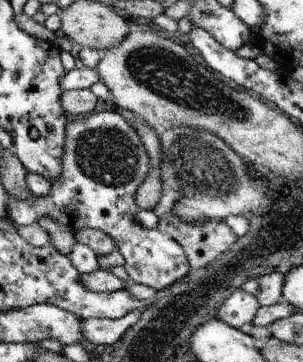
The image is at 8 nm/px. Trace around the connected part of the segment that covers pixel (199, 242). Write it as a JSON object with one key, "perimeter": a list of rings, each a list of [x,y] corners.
{"perimeter":[[[163,188],[161,197],[156,206],[152,209],[153,214],[157,216],[156,230],[159,230],[162,234],[167,234],[169,238],[173,238],[187,258],[187,263],[190,269],[205,268],[215,258],[222,256],[225,250],[235,243],[236,237],[233,232],[223,223],[221,220],[207,220],[203,224],[187,224],[187,222],[181,222],[175,214],[173,214],[173,206],[175,202],[181,198],[181,192],[179,190],[171,190],[171,188]]]}

